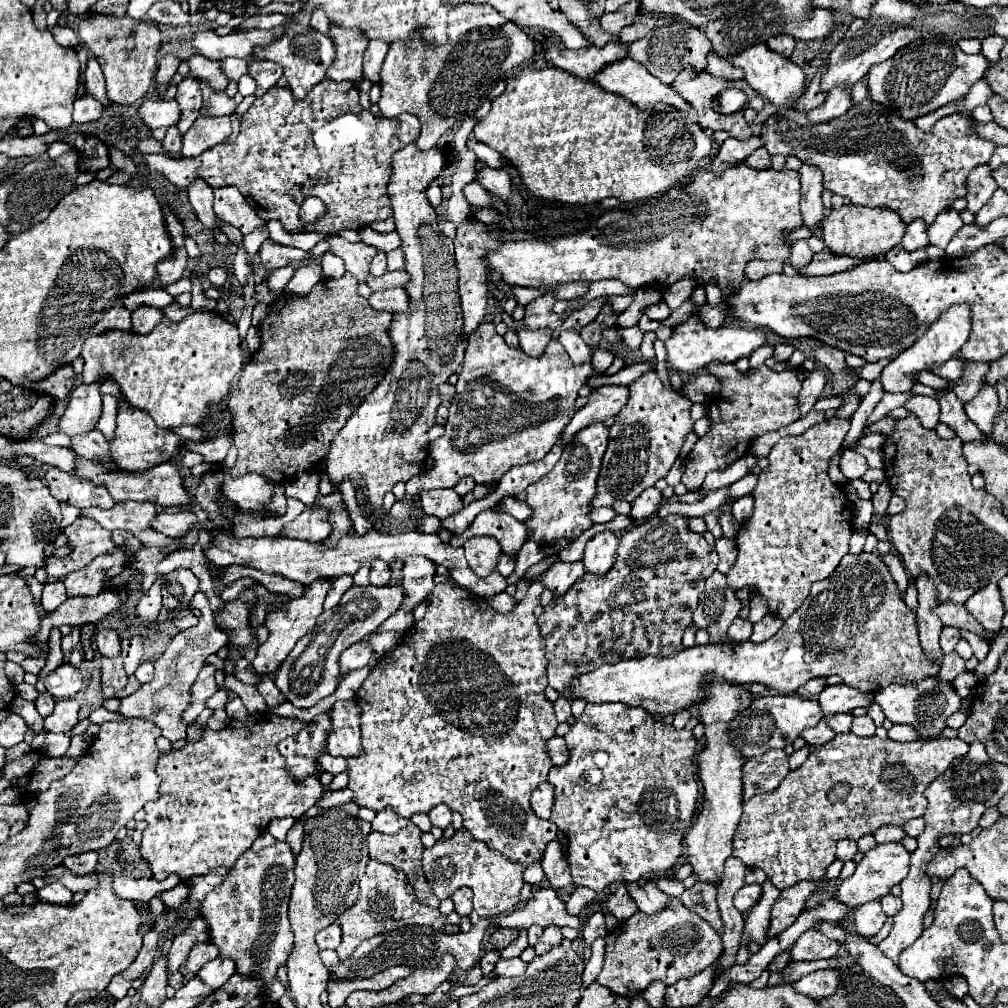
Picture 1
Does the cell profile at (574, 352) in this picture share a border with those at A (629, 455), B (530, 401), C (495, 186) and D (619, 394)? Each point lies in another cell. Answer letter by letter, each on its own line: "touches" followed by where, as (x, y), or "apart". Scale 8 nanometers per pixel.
A: apart
B: touches (569, 356)
C: apart
D: apart

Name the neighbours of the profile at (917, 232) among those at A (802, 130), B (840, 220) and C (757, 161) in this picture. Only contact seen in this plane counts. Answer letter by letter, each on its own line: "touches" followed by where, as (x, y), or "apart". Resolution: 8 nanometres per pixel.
A: touches (921, 219)
B: touches (904, 234)
C: apart

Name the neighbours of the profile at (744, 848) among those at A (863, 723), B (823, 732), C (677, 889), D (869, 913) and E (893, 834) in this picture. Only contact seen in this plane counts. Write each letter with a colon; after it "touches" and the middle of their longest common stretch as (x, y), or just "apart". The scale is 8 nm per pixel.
A: touches (860, 735)
B: touches (825, 742)
C: apart
D: apart
E: touches (887, 824)

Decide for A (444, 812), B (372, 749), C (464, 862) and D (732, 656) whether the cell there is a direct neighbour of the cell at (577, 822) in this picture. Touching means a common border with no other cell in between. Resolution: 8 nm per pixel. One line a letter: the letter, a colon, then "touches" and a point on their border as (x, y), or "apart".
A: apart
B: touches (555, 824)
C: apart
D: touches (622, 703)

